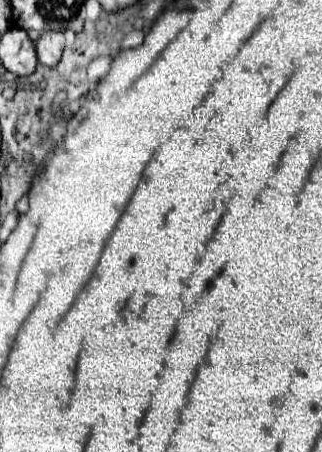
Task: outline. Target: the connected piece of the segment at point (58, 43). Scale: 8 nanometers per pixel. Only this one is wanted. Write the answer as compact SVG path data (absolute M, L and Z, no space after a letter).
M47 32L39 38L39 42L35 46L37 46L39 62L49 68L55 68L65 50L65 36L61 32Z

